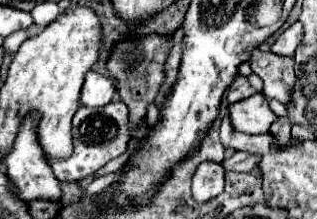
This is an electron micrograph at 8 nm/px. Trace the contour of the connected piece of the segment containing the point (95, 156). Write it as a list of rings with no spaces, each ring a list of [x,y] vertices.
[[[111,101],[103,107],[79,107],[73,117],[73,157],[55,161],[53,173],[59,181],[77,181],[101,169],[107,161],[119,157],[127,149],[127,105],[123,101]]]

